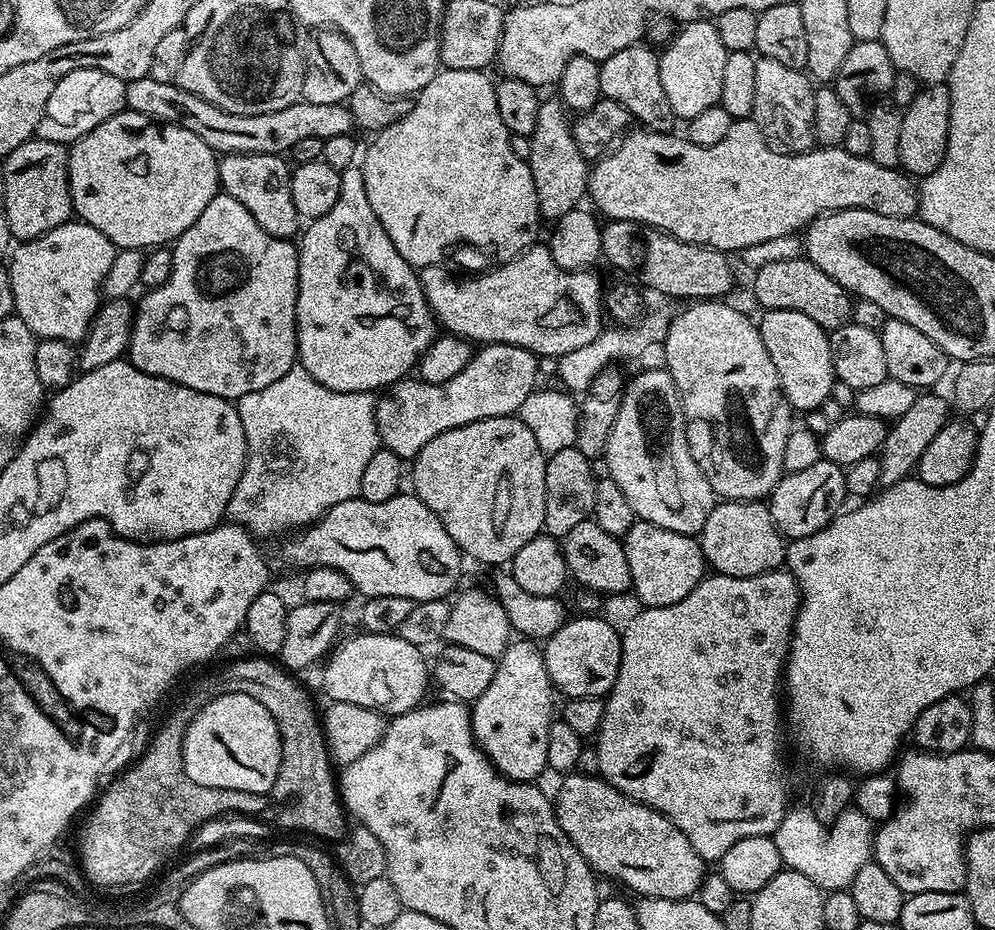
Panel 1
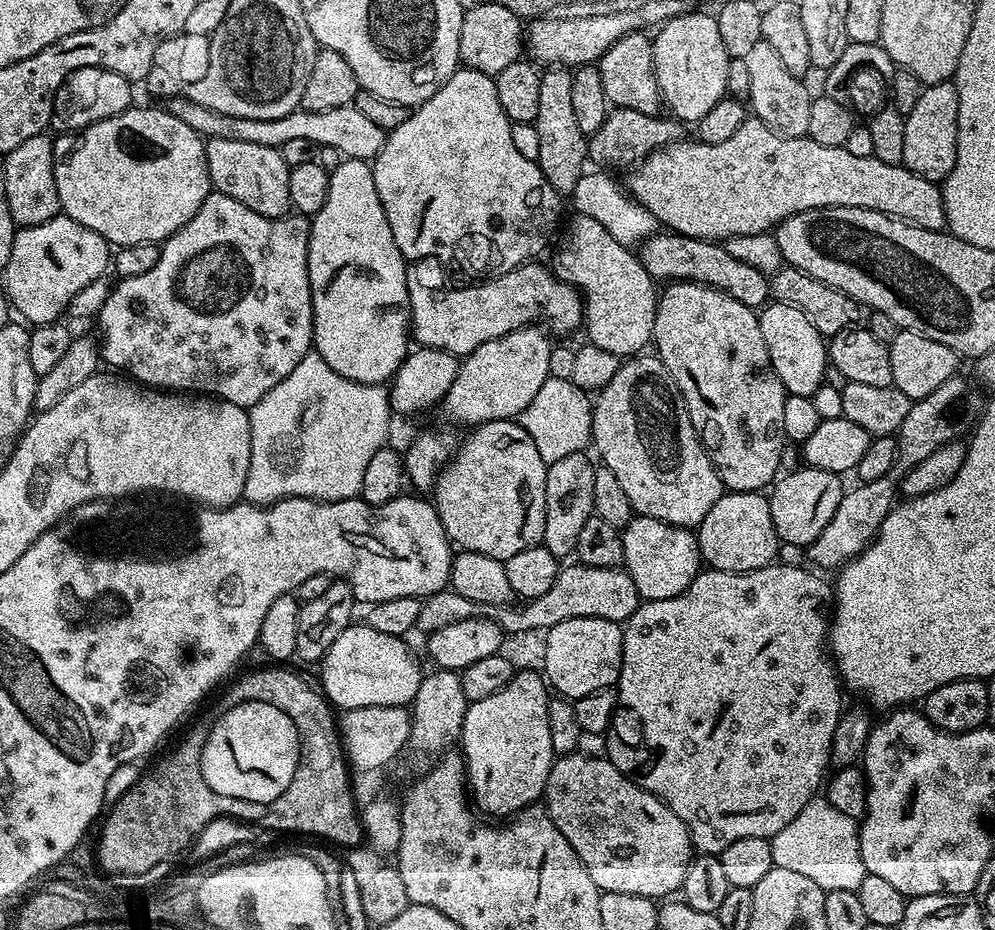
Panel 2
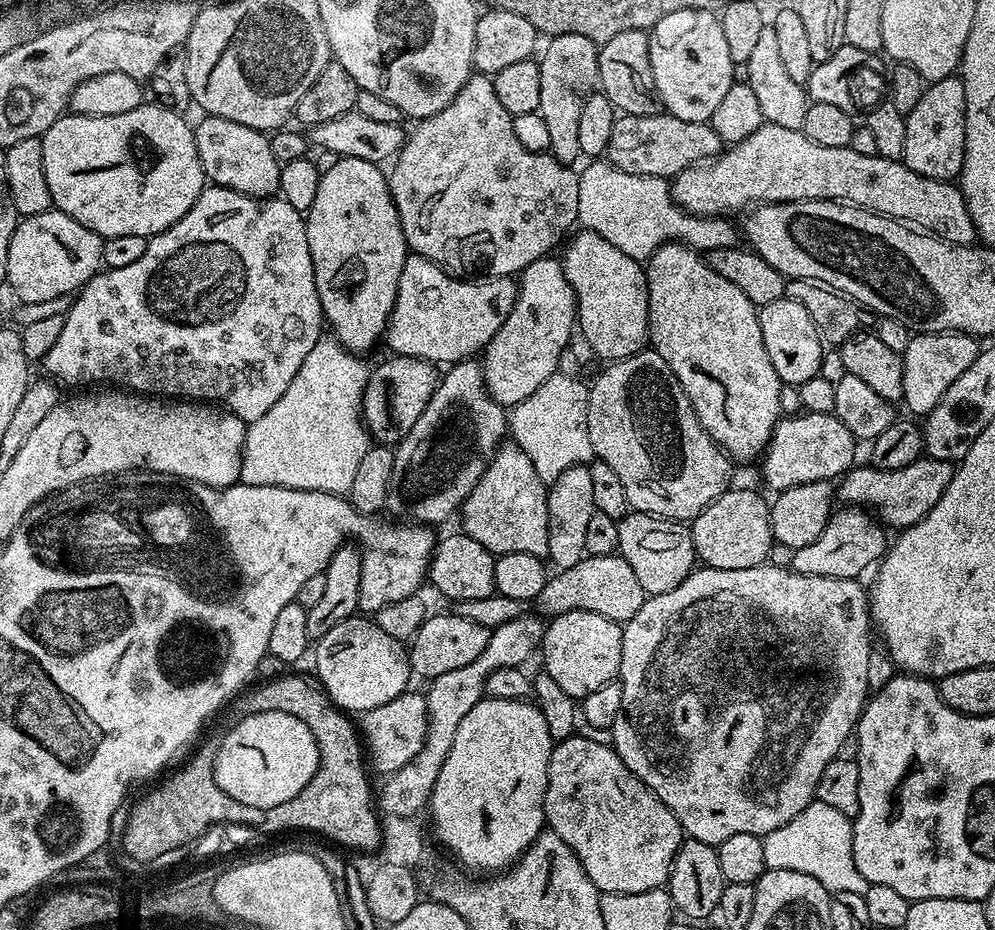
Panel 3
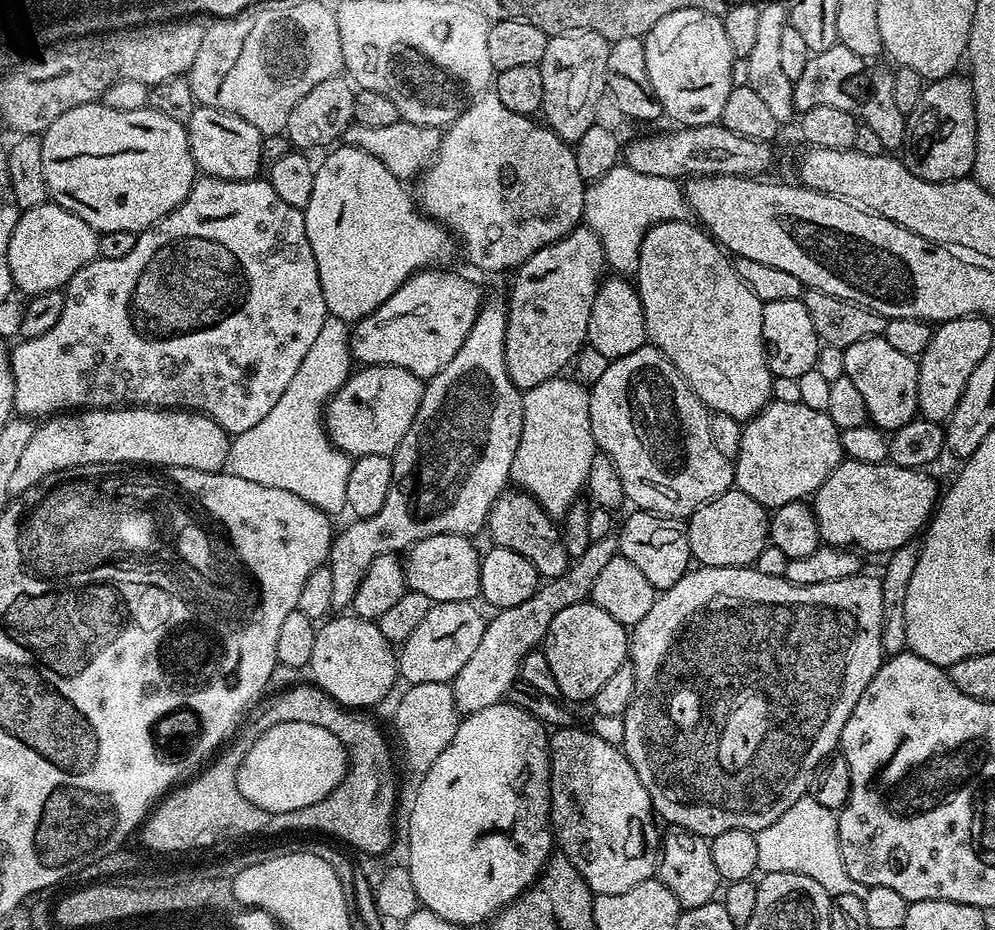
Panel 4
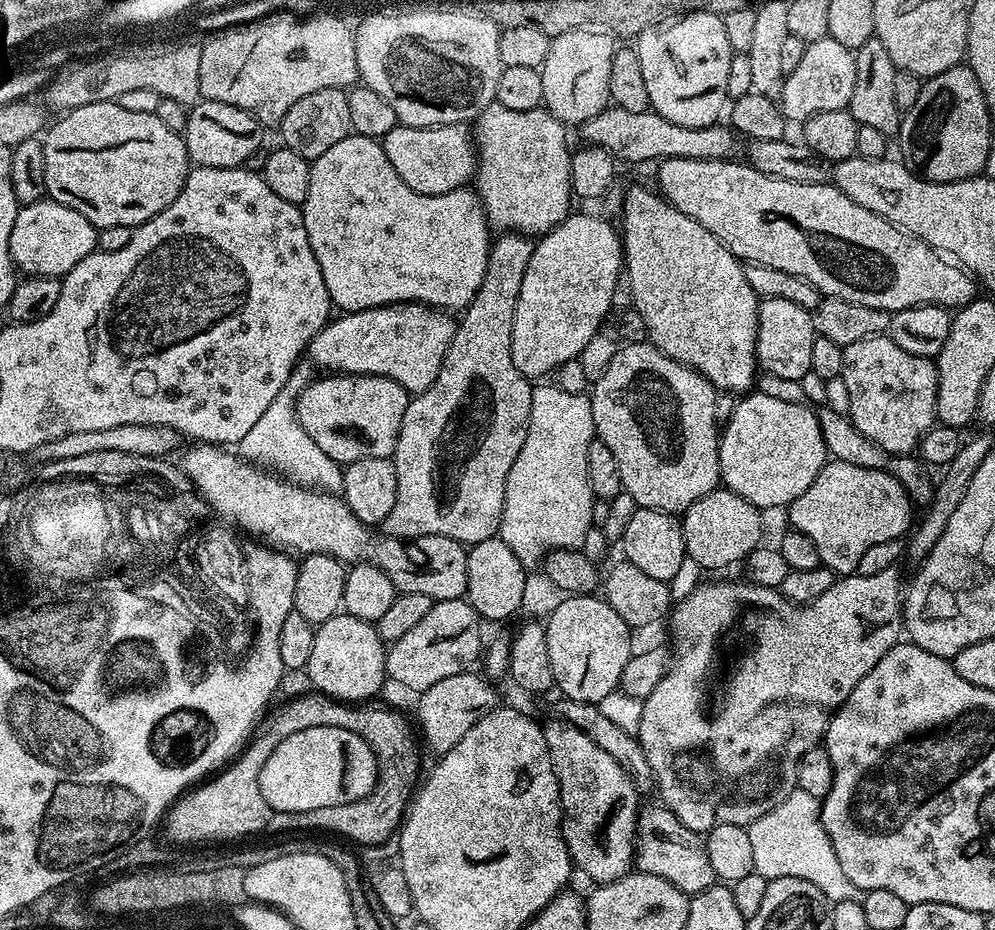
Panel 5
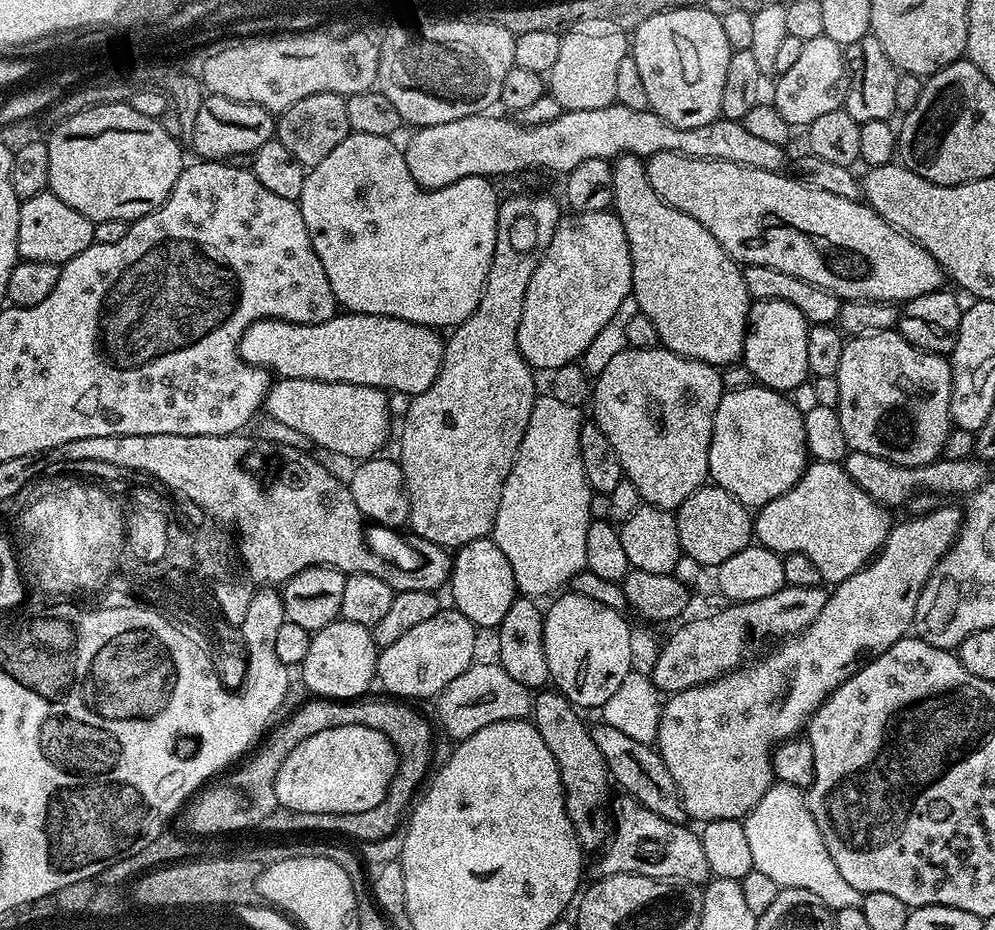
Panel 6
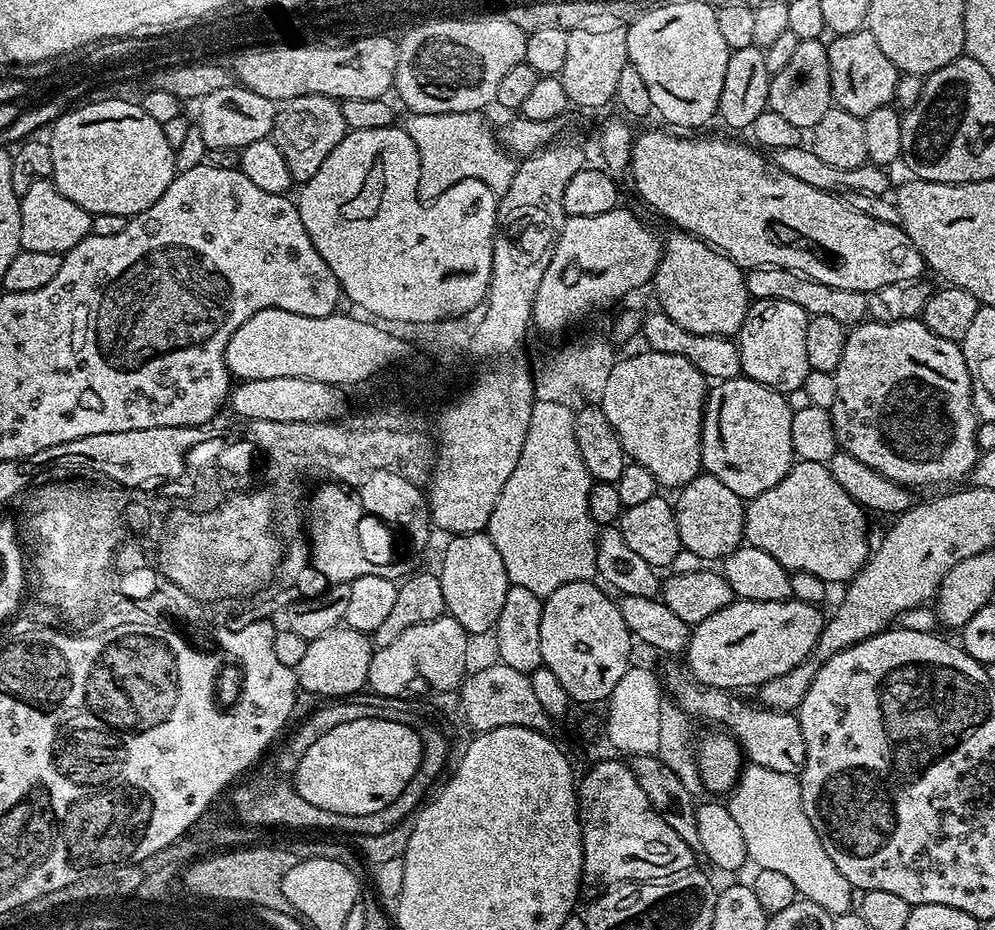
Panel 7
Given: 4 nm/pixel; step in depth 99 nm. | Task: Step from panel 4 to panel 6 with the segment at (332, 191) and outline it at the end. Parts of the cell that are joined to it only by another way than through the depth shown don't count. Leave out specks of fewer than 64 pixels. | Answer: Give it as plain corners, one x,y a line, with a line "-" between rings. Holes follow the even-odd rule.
352,132
342,142
338,142
338,146
334,146
334,150
330,150
330,154
326,154
326,158
318,162
318,166
307,169
302,194
298,201
302,210
302,222
306,222
314,254
318,254
322,270
326,270
326,278
330,278
330,290
334,290
334,298
341,309
371,316
389,316
437,330
451,330
466,318
470,318
470,314
474,314
482,298
482,290
486,286
490,262
494,258
496,219
500,209
496,188
492,185
495,183
486,176
467,176
445,188
431,190
419,188
406,166
403,151
399,147
395,148
392,143
393,141
387,136

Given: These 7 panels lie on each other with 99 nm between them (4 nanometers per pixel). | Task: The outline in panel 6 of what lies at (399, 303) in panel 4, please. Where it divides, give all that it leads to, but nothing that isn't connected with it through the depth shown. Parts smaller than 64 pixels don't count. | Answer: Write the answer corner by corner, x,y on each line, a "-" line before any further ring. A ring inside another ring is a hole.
361,312
337,314
331,316
326,322
318,322
317,324
291,324
285,320
259,320
250,325
242,334
242,338
240,339
240,357
242,357
247,364
252,364
255,368
267,368
269,373
275,374
277,377
286,380
321,380
322,382
361,384
362,386
383,388
392,394
395,392
404,392
405,395
411,398
418,394
422,394
432,385
434,378
438,378
438,370
440,369
440,363
444,357
445,346
445,341
442,339
442,336
440,340
440,336
441,333
437,331
437,329
427,328
421,324
406,322
398,318
390,318
389,316
371,316
370,314
362,314

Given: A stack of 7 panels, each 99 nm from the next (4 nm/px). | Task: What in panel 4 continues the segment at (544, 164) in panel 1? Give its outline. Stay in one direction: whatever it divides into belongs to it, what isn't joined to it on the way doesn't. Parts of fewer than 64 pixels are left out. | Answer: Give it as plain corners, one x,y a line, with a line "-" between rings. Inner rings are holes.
564,32
561,36
548,38
548,45
538,65
542,74
542,116
547,127
556,132
558,138
562,138
567,144
575,145
576,141
582,138
582,134
586,134
586,130
590,130
590,126
597,123
596,111
600,108
600,99
605,99
606,96
604,79
609,47
610,42
602,38
602,34
593,32

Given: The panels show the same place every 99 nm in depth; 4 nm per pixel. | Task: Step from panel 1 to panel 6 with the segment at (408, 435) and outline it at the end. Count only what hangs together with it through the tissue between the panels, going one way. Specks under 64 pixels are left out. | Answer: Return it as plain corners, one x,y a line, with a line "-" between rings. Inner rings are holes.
615,211
607,212
577,212
568,214
561,219
554,230
554,238
550,238
550,246
546,246
546,250
542,254
542,258
538,262
538,266
534,270
534,274
530,274
530,286
526,286
526,298
522,302
522,318
518,322
518,350
522,354
522,358
533,369
548,368
547,370
555,370
564,367
567,364
579,361
583,357
587,347
590,346
598,332
606,326
606,322
617,313
618,306
622,300
630,296
632,290
632,259
630,258
630,246
626,242
626,230
622,230
622,222
616,217

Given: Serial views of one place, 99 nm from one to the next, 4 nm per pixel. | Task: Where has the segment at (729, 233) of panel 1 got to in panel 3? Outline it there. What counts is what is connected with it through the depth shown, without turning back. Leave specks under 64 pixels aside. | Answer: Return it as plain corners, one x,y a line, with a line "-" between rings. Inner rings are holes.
767,122
758,130
754,130
750,138
746,138
740,144
731,145
715,159
682,170
674,177
671,190
676,203
694,216
728,218
733,215
731,212
743,213
745,209
751,210
761,204
781,204
791,200
835,200
854,204
868,212
877,212
889,216
892,220
915,226
940,237
948,244
972,246
978,240
976,227
970,218
970,210
964,201
964,194
955,183
914,174
914,170
910,170
899,160
858,154
851,146
846,148
818,146
818,142
811,140
802,130
786,130
786,126
774,126

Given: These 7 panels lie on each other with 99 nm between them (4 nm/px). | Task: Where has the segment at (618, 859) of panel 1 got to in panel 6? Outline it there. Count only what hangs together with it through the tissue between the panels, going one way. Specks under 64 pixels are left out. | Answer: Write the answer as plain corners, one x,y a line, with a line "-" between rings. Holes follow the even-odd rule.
540,690
533,699
530,720
535,724
538,734
542,734
542,742
550,746
550,754
554,754
554,762
558,766
564,787
566,810
580,847
585,853
592,854
592,851
595,853
603,849
610,836
610,775
589,725
584,725
584,720
579,715
583,716
561,692

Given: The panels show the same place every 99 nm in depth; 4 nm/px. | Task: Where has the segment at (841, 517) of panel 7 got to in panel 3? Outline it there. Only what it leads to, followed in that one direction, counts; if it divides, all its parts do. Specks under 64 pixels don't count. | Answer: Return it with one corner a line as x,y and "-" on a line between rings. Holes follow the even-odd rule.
925,455
923,458
911,462
901,469
884,470
873,466
853,467
844,473
838,484
838,496
844,499
848,506
865,506
878,517
880,524
889,529
903,530
914,526
930,510
934,510
934,502
942,498
946,486
950,486
950,478
954,471
954,464
950,461
938,461
934,457

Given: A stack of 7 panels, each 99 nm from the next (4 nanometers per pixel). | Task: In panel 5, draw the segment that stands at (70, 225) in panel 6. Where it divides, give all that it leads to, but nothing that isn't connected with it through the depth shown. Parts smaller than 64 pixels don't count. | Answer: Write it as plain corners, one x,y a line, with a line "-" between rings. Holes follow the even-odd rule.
51,198
17,207
14,230
10,230
10,246
8,247
12,255
12,263
21,273
29,276
63,278
67,276
70,270
74,270
74,266
78,266
78,262
82,262
82,258
86,258
90,253
97,251
97,231
98,229
90,221
82,218
82,214
78,214
78,210
70,210
70,206
62,206
57,200

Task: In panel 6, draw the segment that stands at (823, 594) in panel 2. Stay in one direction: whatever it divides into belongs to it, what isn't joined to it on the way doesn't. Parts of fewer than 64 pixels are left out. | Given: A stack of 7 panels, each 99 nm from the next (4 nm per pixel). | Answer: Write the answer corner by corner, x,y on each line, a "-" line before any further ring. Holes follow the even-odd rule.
937,506
932,512
924,516
912,516
901,522
893,523
891,530
883,548
864,565
860,571
854,573
850,578
846,578
841,584
835,585
828,593
828,601
822,608
822,612
818,614
808,628
796,635
790,635
781,639
780,644
773,650
769,656
764,656
761,660
745,663
743,666
734,669
733,672
727,672
724,676
719,676
716,680
712,680
708,684
699,684
693,688
687,688
681,692
673,692
663,701
660,710
660,721
657,724
657,734
654,741
654,747
659,752
662,762
665,763
667,770
674,780
674,786
677,787
677,793
680,796
680,804
684,807
687,815
693,820
699,822
707,822
709,820
740,820
747,816
750,809
758,803
762,798
762,794
766,794
766,790
774,782
772,774
772,750
780,743
781,740
790,740
797,735
796,732
805,727
811,720
813,714
818,710
818,706
822,706
822,702
826,697
835,690
839,684
846,682
846,678
850,678
856,671
858,665
865,658
880,656
886,650
890,650
890,646
894,646
899,640
905,639
913,631
916,622
916,611
918,610
918,598
922,594
922,590
926,586
926,582
932,577
932,572
938,566
938,562
942,557
952,549
952,544
956,537
960,535
960,526
962,523
962,512
958,507
943,508

